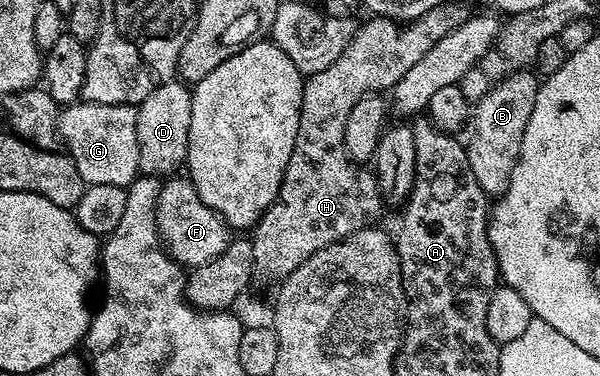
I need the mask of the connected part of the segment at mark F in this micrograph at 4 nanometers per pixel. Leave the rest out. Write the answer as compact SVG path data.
M186 175L171 176L163 184L158 196L156 219L158 233L162 236L170 256L183 267L203 265L216 259L216 255L224 252L232 240L232 230L226 220L216 211L212 211L212 207L208 207L204 199L200 199L196 187Z

